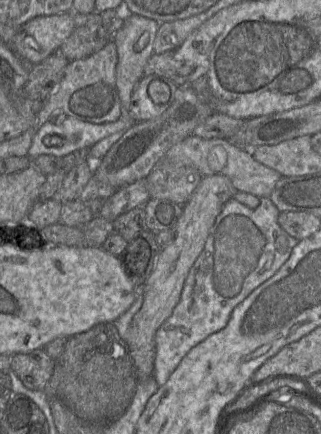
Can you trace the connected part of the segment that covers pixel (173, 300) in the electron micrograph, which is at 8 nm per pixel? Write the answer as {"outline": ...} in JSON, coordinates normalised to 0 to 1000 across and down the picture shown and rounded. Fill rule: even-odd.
{"outline":[[[632,406],[570,472],[570,488],[536,528],[536,555],[492,583],[477,624],[439,664],[445,700],[417,726],[393,770],[393,790],[430,855],[433,878],[477,866],[486,820],[483,770],[555,700],[579,641],[639,567],[654,528],[698,470],[726,456],[735,442],[720,415],[704,406]]]}

